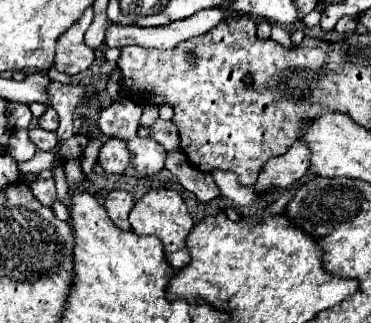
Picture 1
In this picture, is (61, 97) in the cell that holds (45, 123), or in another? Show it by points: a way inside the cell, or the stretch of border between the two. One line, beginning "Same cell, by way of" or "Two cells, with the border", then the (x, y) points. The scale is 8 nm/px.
Two cells, with the border (51, 106), (56, 110), (57, 116), (59, 117), (59, 127), (56, 132)

